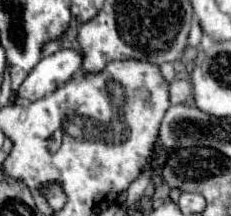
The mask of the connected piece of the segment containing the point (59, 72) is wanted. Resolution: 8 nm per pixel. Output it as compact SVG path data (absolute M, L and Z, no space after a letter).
M59 49L57 53L43 57L33 67L33 71L25 77L25 81L17 89L17 97L37 101L53 93L63 83L67 83L79 67L81 67L81 53L77 49Z

